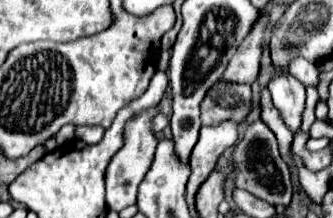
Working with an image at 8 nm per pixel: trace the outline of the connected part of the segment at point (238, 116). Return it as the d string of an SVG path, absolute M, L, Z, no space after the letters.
M217 80L201 102L203 126L219 124L221 120L241 122L251 108L251 86Z

